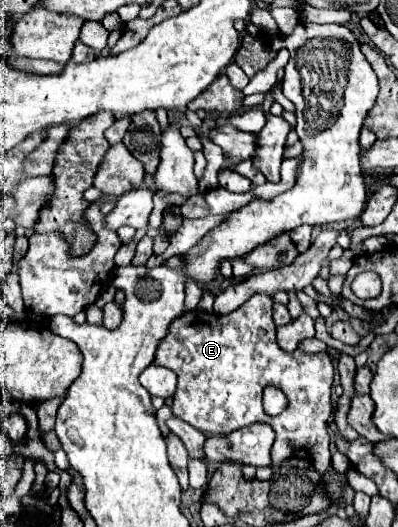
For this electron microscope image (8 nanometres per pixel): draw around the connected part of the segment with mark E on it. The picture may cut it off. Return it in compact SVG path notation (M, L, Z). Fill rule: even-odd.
M256 293L256 297L250 297L240 309L228 313L228 315L218 315L218 313L206 313L206 311L188 311L180 315L172 325L168 327L168 335L164 341L160 341L156 349L154 363L160 367L170 367L178 375L178 387L174 393L172 401L172 411L176 417L188 421L202 433L210 435L226 435L234 429L252 425L256 421L270 423L276 431L276 441L274 441L274 451L272 455L272 469L280 469L280 465L292 457L298 459L308 459L312 467L318 471L330 473L332 463L330 463L330 433L328 433L328 419L334 413L332 403L330 403L330 389L332 389L332 377L334 377L334 367L328 357L328 353L316 353L308 355L300 349L288 353L282 351L276 343L276 325L272 321L272 297L264 297L264 293ZM268 385L276 385L288 399L288 407L272 417L262 411L262 391Z

